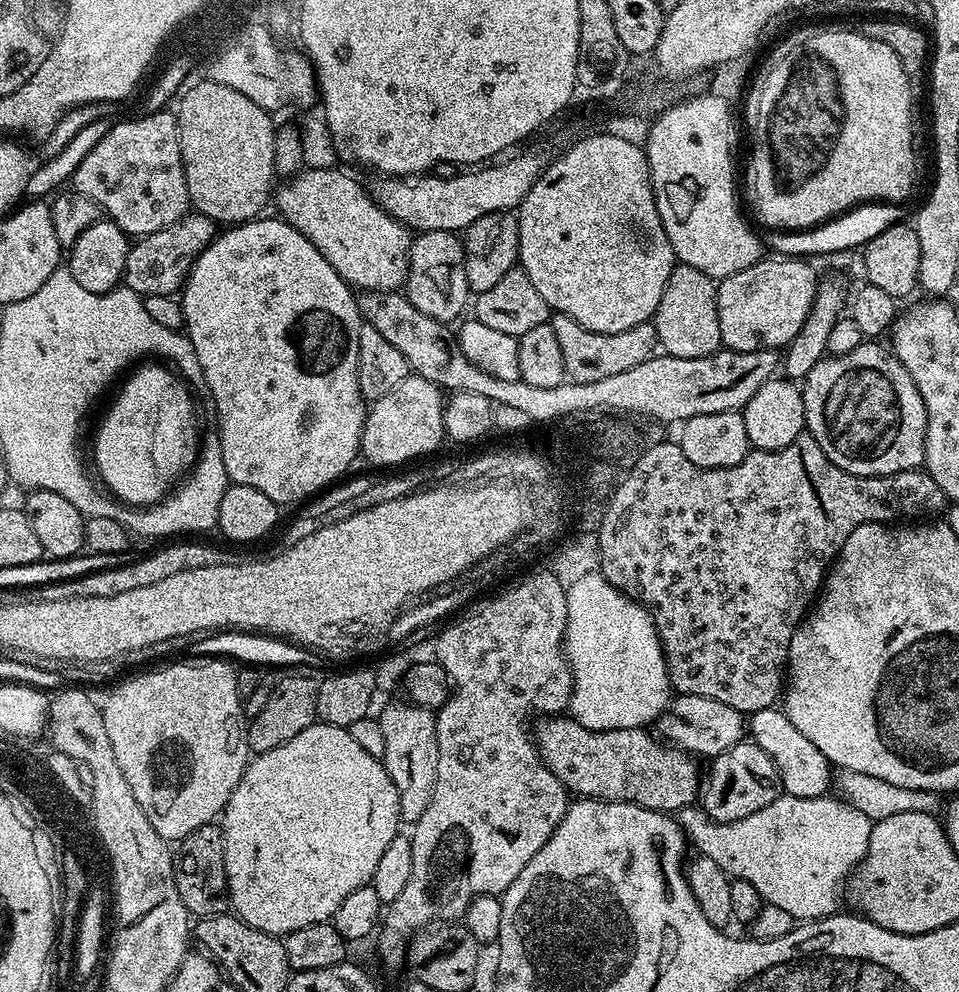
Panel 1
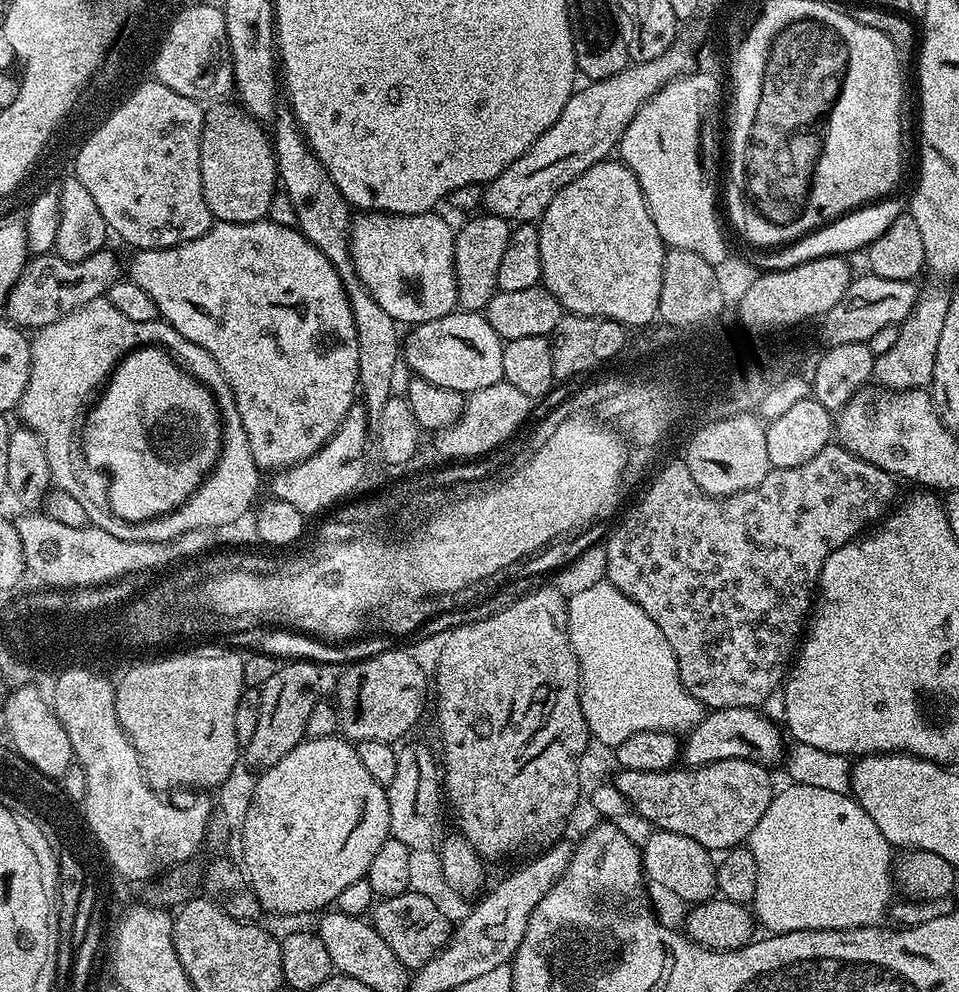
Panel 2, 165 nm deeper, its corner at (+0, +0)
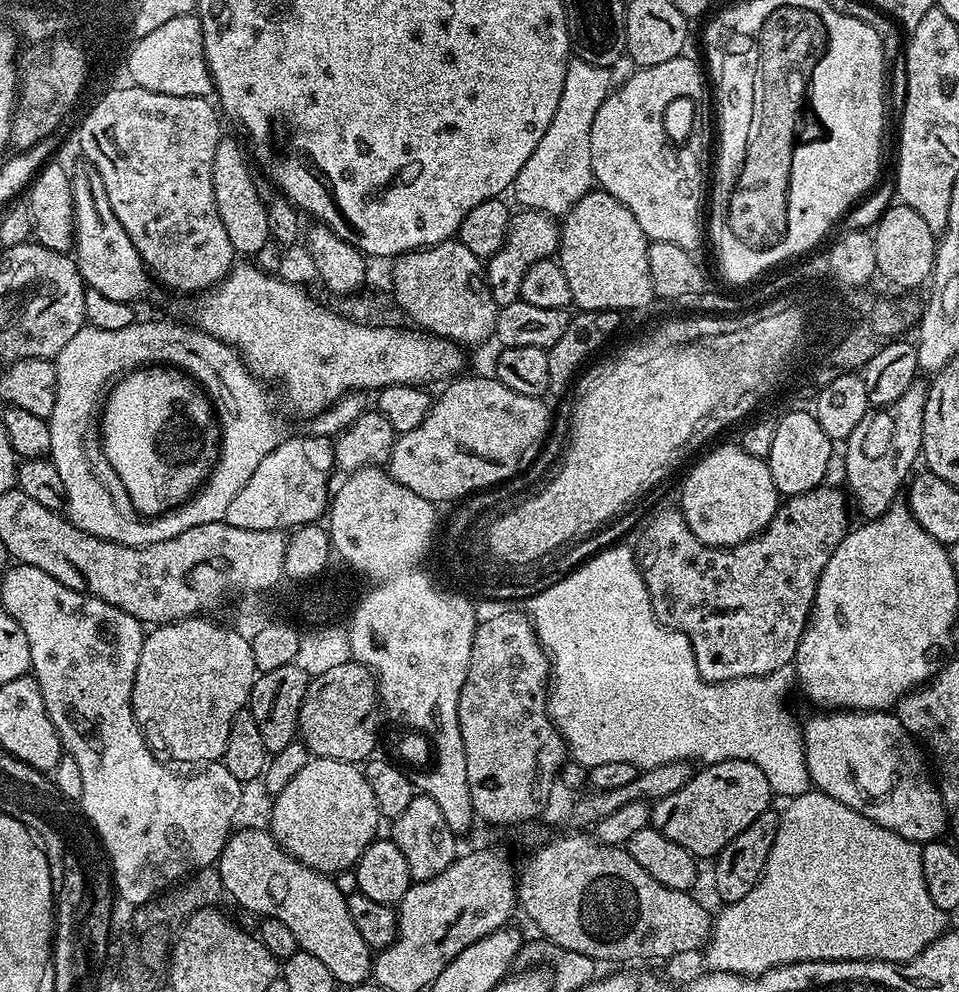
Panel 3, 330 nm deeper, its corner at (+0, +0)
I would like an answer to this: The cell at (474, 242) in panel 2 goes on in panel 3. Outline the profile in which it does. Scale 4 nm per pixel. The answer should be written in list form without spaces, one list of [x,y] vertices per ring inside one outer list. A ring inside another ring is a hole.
[[[520,210],[508,221],[508,233],[503,248],[487,257],[486,275],[490,294],[497,306],[514,302],[520,295],[520,283],[523,276],[539,260],[557,255],[560,246],[560,224],[543,210]]]

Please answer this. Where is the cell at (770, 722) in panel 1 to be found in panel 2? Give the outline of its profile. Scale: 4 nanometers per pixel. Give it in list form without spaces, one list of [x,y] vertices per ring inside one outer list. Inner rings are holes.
[[[717,708],[709,711],[687,733],[682,744],[682,760],[689,768],[701,768],[723,760],[754,760],[773,766],[786,752],[785,733],[773,717],[756,708]]]

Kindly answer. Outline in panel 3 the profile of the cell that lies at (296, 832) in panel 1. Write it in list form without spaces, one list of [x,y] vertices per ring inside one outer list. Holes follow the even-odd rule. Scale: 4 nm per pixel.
[[[310,758],[282,791],[275,793],[271,801],[270,831],[274,839],[296,860],[301,860],[315,872],[335,874],[351,869],[360,861],[360,855],[377,839],[376,827],[382,823],[378,806],[374,802],[374,790],[366,782],[363,771],[355,764],[347,764],[334,758]]]

